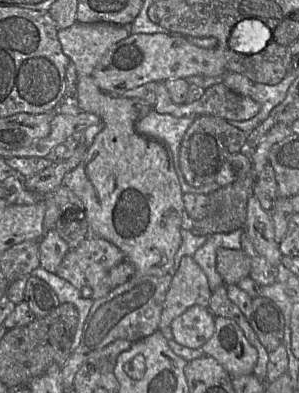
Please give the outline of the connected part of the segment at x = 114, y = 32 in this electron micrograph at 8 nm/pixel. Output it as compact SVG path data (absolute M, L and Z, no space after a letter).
M79 23L58 31L63 53L75 65L78 78L91 76L107 51L130 35L128 26Z

